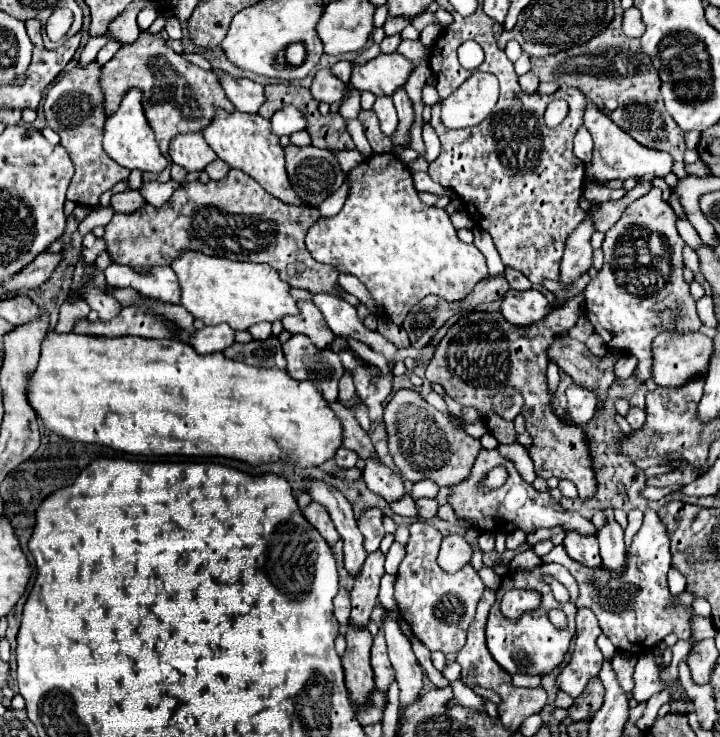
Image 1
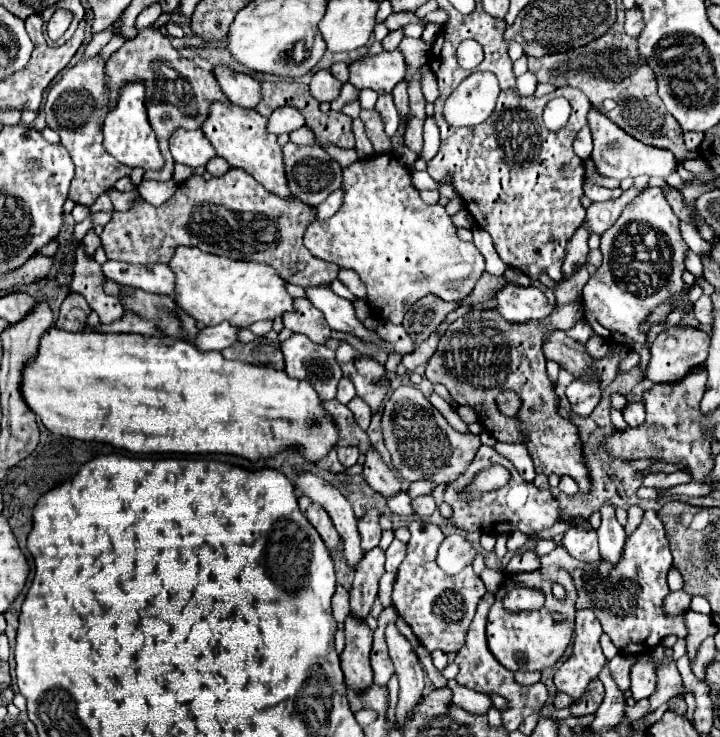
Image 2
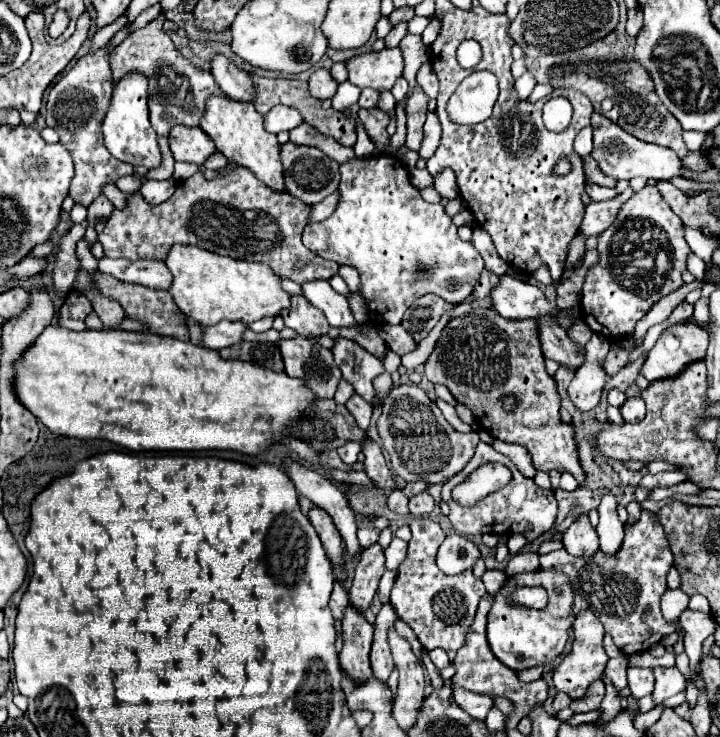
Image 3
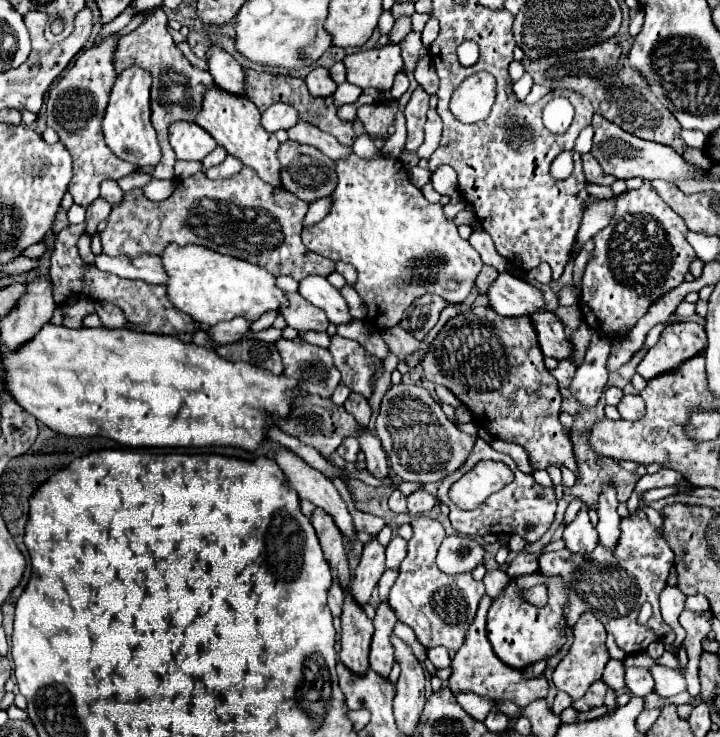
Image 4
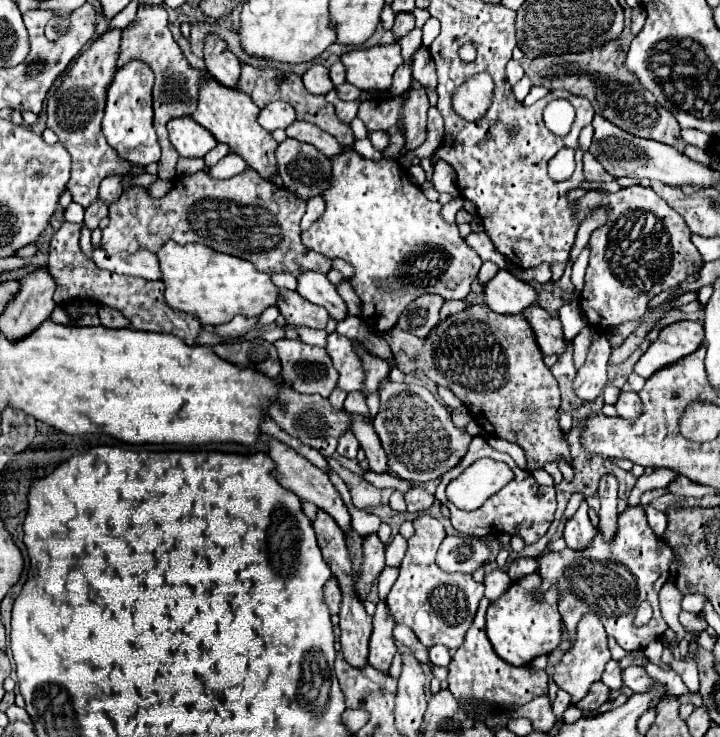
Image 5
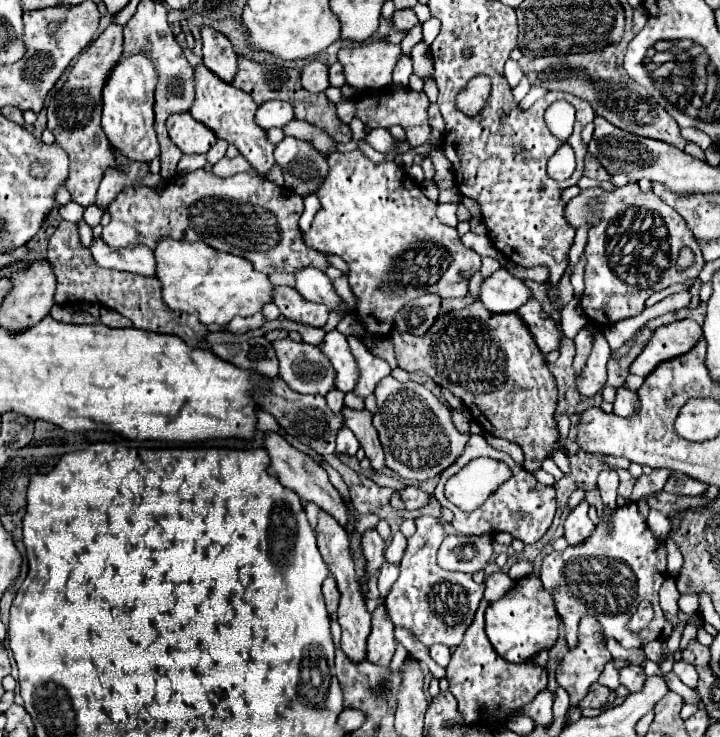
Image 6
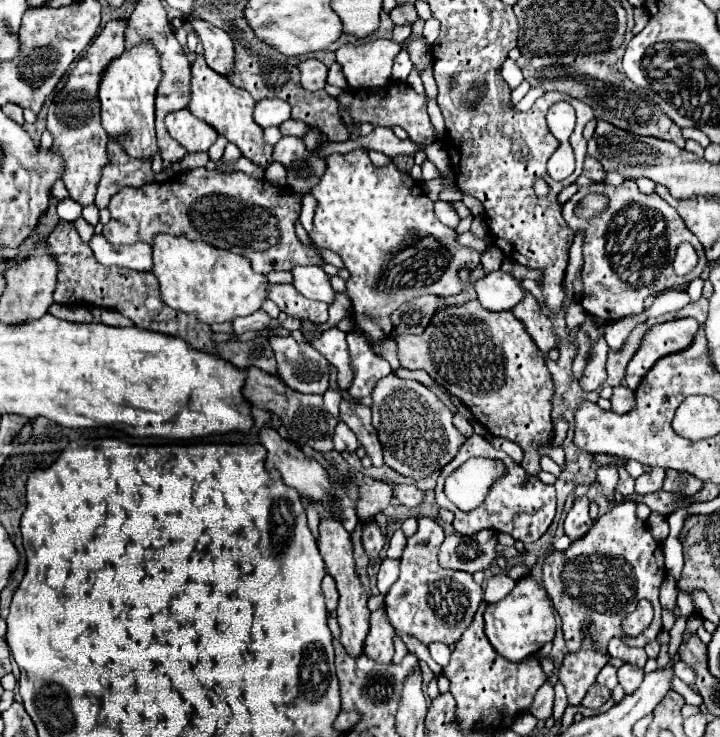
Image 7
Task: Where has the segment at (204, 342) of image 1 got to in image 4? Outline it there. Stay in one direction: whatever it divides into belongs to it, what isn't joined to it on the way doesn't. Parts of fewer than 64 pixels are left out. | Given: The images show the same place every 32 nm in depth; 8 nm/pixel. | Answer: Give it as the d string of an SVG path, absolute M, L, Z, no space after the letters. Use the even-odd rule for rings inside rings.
M234 318L230 322L220 322L214 328L210 328L214 346L222 346L222 344L230 344L230 342L238 342L240 338L246 336L246 332L250 330L252 322L244 320L244 318Z

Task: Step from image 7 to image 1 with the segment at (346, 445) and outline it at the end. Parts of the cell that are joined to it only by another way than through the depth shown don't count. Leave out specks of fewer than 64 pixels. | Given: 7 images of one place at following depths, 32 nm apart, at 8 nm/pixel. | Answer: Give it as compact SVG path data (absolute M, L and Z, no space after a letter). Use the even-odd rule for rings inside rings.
M338 448L338 452L336 452L336 464L338 464L338 466L342 466L342 468L352 468L352 466L356 464L356 460L358 460L356 452L352 452L352 450L348 450L348 448Z

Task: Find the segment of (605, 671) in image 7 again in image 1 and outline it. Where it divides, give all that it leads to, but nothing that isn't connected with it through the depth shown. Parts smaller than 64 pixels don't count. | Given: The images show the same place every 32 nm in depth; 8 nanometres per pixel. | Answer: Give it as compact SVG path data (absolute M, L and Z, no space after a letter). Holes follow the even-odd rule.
M618 654L612 658L612 670L616 672L616 678L618 678L618 684L622 690L630 692L632 690L632 672L634 672L634 666L636 666L636 656L632 654Z

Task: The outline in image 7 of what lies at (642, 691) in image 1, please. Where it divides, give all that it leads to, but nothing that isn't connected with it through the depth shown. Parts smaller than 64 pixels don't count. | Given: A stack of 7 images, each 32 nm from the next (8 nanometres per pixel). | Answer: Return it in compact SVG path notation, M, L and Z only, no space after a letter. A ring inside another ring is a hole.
M624 664L618 668L618 682L626 694L634 692L640 686L642 678L644 678L644 670L634 666L634 664Z

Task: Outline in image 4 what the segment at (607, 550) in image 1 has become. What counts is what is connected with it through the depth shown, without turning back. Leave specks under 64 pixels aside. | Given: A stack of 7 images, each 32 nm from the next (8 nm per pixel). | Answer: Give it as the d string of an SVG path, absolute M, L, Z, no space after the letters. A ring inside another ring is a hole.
M612 482L604 484L602 492L600 492L600 506L598 506L598 534L600 534L600 542L606 548L612 548L620 536L620 516L616 512L618 500L616 500L616 488L612 488Z

